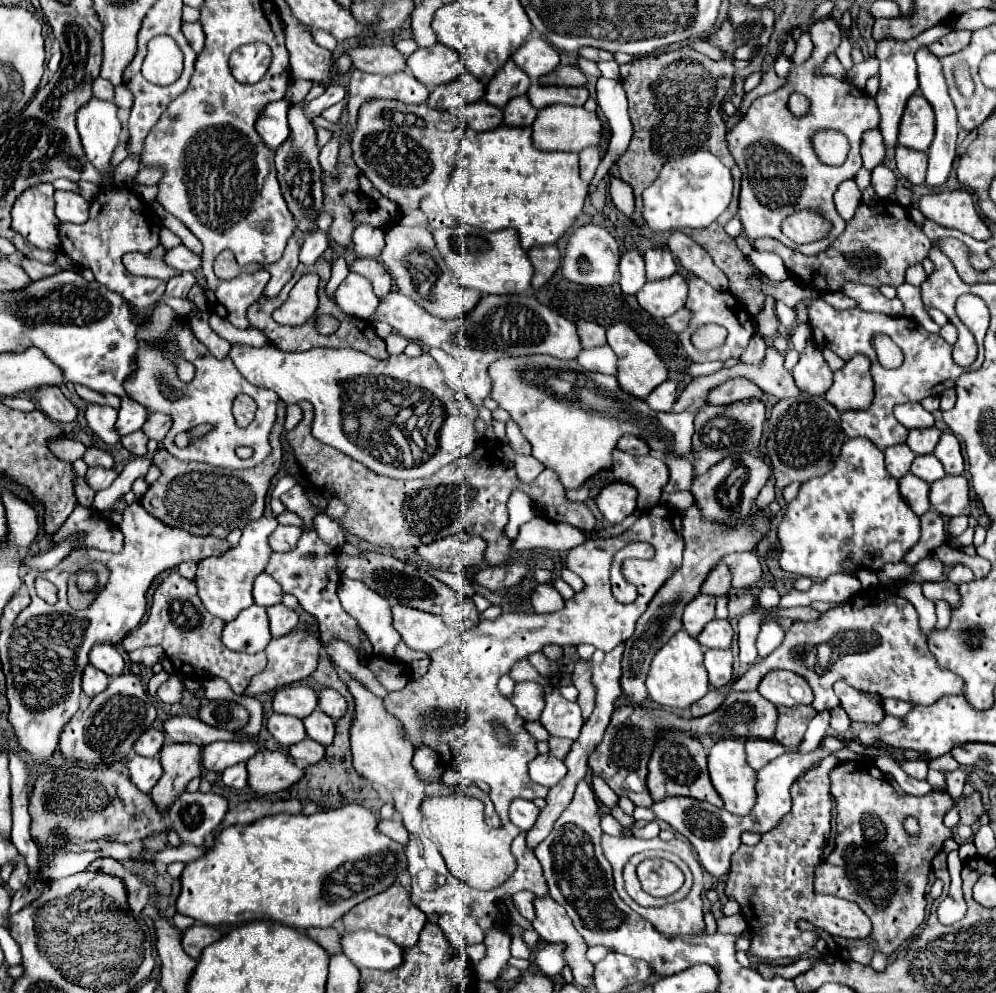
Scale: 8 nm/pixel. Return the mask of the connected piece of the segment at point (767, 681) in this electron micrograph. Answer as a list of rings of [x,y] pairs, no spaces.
[[[769,671],[759,683],[759,693],[773,705],[811,705],[813,691],[809,683],[793,671]]]

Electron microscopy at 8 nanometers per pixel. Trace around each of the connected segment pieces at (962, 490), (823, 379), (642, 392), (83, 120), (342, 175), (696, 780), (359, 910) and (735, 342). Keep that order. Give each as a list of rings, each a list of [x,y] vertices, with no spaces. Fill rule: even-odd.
[[[945,475],[943,479],[931,483],[929,491],[931,505],[935,507],[937,513],[945,517],[955,517],[955,515],[969,515],[969,483],[965,475],[949,477]]]
[[[813,341],[807,343],[803,355],[799,357],[799,363],[791,373],[795,377],[795,385],[807,395],[825,395],[833,381],[833,373],[829,371],[821,349]]]
[[[613,321],[609,325],[609,329],[607,329],[607,343],[609,343],[609,347],[615,351],[615,355],[619,359],[617,379],[619,379],[619,387],[623,391],[645,399],[657,385],[661,385],[667,379],[667,369],[665,369],[663,361],[659,359],[659,355],[627,323]]]
[[[91,97],[77,111],[77,131],[87,159],[101,171],[111,173],[109,159],[117,147],[121,121],[117,117],[117,105],[113,101],[101,101]]]
[[[349,141],[347,145],[339,151],[339,159],[337,159],[337,175],[331,179],[329,189],[327,189],[327,199],[325,199],[325,207],[329,207],[329,211],[333,211],[333,231],[329,231],[331,241],[335,241],[337,245],[347,245],[351,241],[351,233],[357,225],[361,223],[369,223],[377,229],[387,227],[389,223],[393,223],[393,219],[397,217],[397,205],[383,197],[371,183],[369,179],[365,179],[365,175],[355,167],[353,159],[351,159],[351,149],[349,149]]]
[[[673,727],[661,729],[661,735],[653,747],[653,753],[649,757],[647,787],[653,801],[661,801],[663,797],[669,797],[669,795],[685,795],[685,797],[707,801],[715,807],[723,807],[721,797],[711,785],[711,779],[707,773],[707,753],[703,745],[699,743],[699,739],[691,737],[687,731],[677,731]]]
[[[393,883],[391,887],[387,887],[385,891],[381,891],[379,895],[373,895],[365,901],[361,901],[359,905],[355,905],[351,911],[345,913],[343,917],[343,925],[349,929],[349,931],[355,931],[355,929],[371,929],[379,935],[385,935],[389,937],[391,941],[395,941],[399,947],[407,949],[407,947],[413,947],[417,943],[417,937],[419,937],[419,931],[423,929],[427,917],[423,911],[419,911],[411,901],[409,901],[409,891],[399,885],[399,883]]]
[[[696,276],[689,279],[687,284],[689,289],[687,307],[691,309],[693,319],[691,319],[691,323],[689,323],[689,329],[685,329],[685,331],[679,335],[679,341],[681,341],[683,349],[685,349],[685,353],[687,353],[695,363],[705,363],[705,361],[727,361],[727,359],[739,357],[739,355],[745,351],[749,339],[751,339],[753,333],[755,333],[755,319],[741,307],[741,303],[739,303],[729,291],[715,291],[709,283],[705,283],[703,279]],[[711,323],[721,325],[721,327],[727,329],[727,339],[725,339],[725,343],[719,345],[717,349],[711,349],[711,351],[699,351],[699,349],[695,349],[693,343],[691,343],[691,335],[693,335],[699,327],[711,325]]]

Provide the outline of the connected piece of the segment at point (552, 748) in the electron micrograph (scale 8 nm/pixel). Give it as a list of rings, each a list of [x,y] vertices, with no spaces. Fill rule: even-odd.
[[[557,737],[549,739],[549,753],[557,759],[565,759],[565,755],[569,753],[569,747],[571,747],[569,739],[557,739]]]

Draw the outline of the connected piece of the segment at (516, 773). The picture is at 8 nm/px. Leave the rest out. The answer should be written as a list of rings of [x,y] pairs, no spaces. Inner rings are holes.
[[[659,505],[649,509],[647,513],[643,513],[637,523],[627,529],[623,535],[619,537],[609,537],[609,539],[587,539],[583,545],[577,545],[569,551],[567,555],[567,569],[571,569],[573,573],[577,573],[585,587],[583,591],[579,591],[573,599],[565,601],[565,607],[557,613],[549,613],[549,615],[539,615],[539,613],[501,613],[497,617],[497,621],[481,621],[477,627],[471,627],[469,631],[463,631],[457,639],[455,651],[453,651],[453,641],[443,645],[441,649],[433,651],[431,657],[431,667],[429,673],[421,679],[413,679],[405,685],[405,689],[389,693],[383,701],[385,707],[397,717],[401,719],[401,723],[405,725],[405,731],[411,739],[411,743],[417,747],[421,743],[429,745],[431,749],[435,749],[443,763],[447,763],[449,767],[457,769],[465,779],[469,781],[485,781],[491,787],[491,801],[495,803],[495,811],[501,817],[501,831],[505,831],[505,835],[509,835],[509,839],[515,839],[517,833],[521,833],[517,827],[513,827],[513,823],[507,817],[507,807],[515,797],[523,797],[523,799],[535,799],[535,797],[545,797],[549,789],[533,783],[529,779],[527,773],[527,763],[533,761],[537,757],[537,749],[535,749],[535,739],[523,729],[523,719],[519,719],[515,707],[501,697],[497,684],[499,677],[505,675],[511,665],[517,659],[529,657],[535,651],[541,651],[545,645],[549,643],[557,643],[557,645],[579,645],[579,643],[591,643],[597,649],[609,653],[613,651],[619,643],[627,641],[633,631],[635,631],[635,623],[637,619],[645,613],[649,601],[655,597],[655,593],[659,591],[659,587],[681,567],[681,551],[683,551],[683,537],[681,537],[681,525],[677,525],[679,515],[659,515]],[[631,541],[647,541],[655,547],[655,557],[651,561],[639,561],[639,595],[631,605],[619,603],[613,593],[611,593],[611,585],[609,585],[609,563],[611,557],[627,543]],[[495,721],[501,723],[503,729],[509,731],[511,735],[511,743],[503,743],[497,739],[495,733]]]

